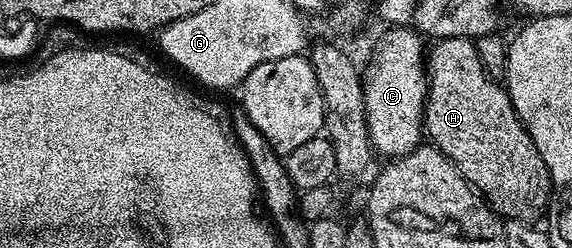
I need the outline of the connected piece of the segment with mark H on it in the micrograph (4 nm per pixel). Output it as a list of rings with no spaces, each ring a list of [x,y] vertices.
[[[440,38],[432,46],[435,47],[430,47],[427,70],[426,137],[455,165],[466,182],[486,198],[487,205],[500,218],[538,223],[538,218],[548,213],[551,201],[549,168],[545,168],[537,144],[533,144],[525,124],[521,124],[506,89],[487,75],[472,39]]]

